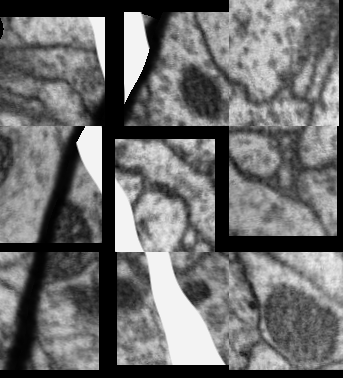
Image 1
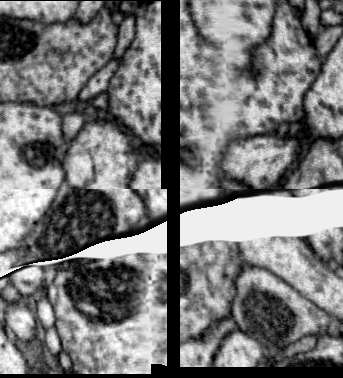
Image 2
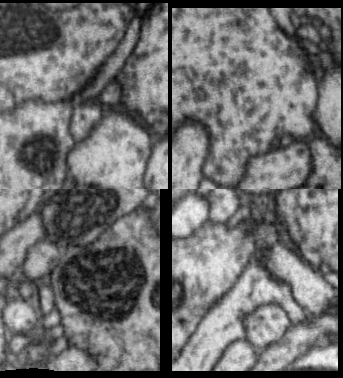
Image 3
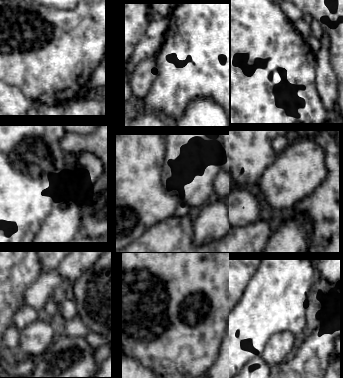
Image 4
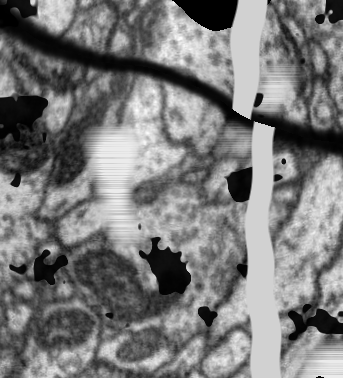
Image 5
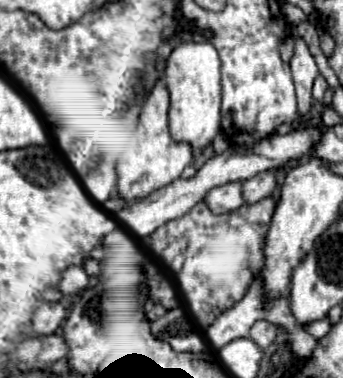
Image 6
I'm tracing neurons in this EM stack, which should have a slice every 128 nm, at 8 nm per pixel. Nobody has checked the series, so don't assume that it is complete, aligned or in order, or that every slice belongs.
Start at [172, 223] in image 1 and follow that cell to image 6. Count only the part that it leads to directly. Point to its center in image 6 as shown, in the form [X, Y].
[193, 72]

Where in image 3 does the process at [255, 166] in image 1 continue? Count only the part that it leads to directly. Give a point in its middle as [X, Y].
[269, 178]

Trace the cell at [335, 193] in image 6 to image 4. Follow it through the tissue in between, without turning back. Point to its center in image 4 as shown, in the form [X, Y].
[275, 301]

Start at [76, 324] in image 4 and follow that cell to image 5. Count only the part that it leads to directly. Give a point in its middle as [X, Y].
[66, 289]

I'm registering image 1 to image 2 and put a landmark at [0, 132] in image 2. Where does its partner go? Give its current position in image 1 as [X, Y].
[40, 141]

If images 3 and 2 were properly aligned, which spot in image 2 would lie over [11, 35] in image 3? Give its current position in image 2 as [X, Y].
[7, 46]

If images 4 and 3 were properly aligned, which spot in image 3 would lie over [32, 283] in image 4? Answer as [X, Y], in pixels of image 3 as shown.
[18, 266]

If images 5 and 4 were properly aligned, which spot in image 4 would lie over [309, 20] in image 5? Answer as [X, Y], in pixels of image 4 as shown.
[309, 0]

